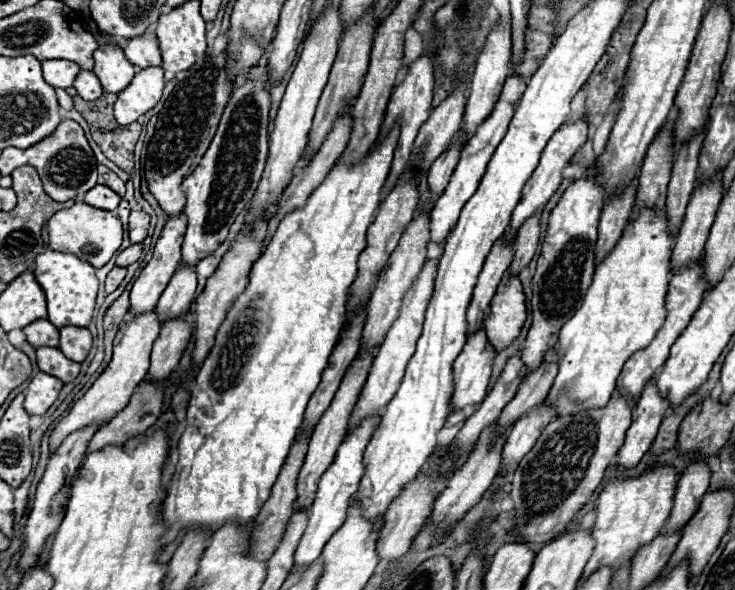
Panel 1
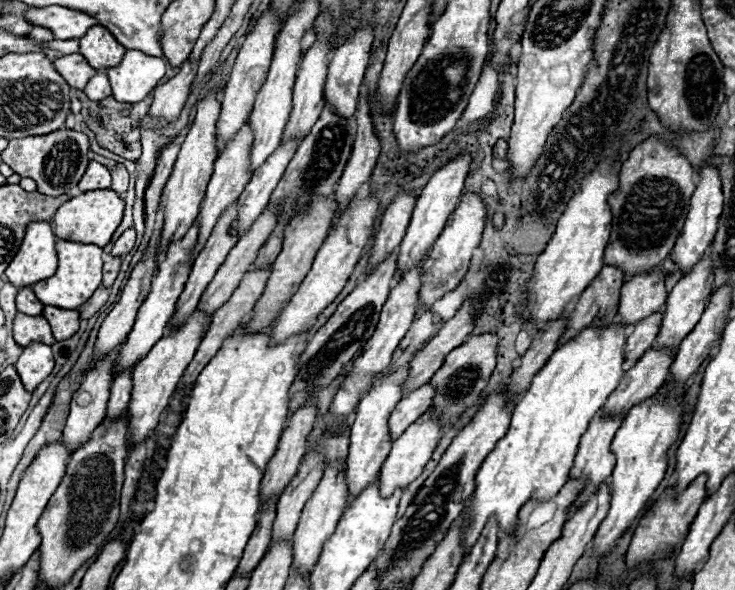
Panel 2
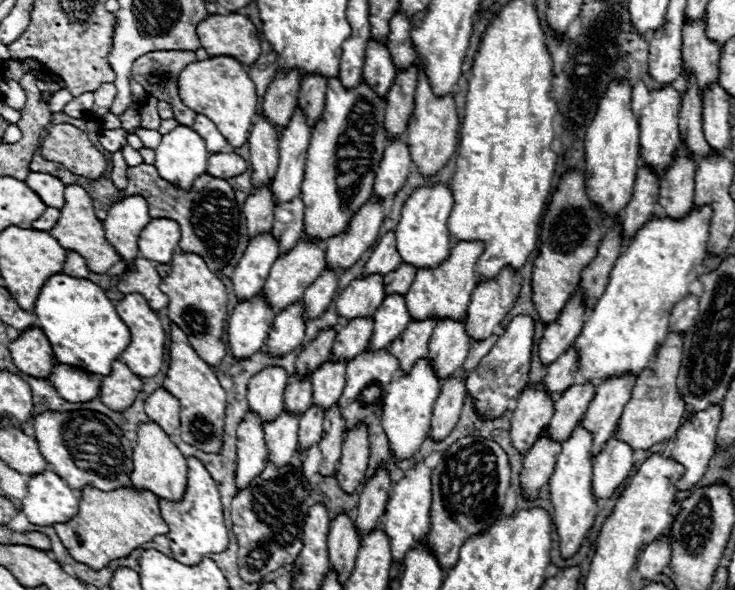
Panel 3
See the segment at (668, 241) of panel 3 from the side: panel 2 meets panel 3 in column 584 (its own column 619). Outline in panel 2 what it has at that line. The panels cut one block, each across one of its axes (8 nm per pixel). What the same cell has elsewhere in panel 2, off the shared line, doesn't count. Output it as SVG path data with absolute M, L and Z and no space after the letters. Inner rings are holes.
M612 320L604 328L586 326L582 334L576 334L566 346L558 346L556 352L548 358L544 368L534 376L530 388L524 392L522 400L516 404L516 410L512 414L512 422L508 432L498 440L496 448L490 452L490 456L482 462L478 474L476 474L476 490L468 500L468 514L472 524L464 528L464 552L470 552L470 546L478 540L486 520L490 516L496 516L500 524L500 538L516 530L518 522L518 510L528 500L546 500L566 484L570 468L574 464L574 456L580 444L580 436L586 432L590 420L594 414L606 404L606 398L614 392L620 378L624 376L622 364L624 364L624 346L626 346L626 326L622 326L618 320Z

